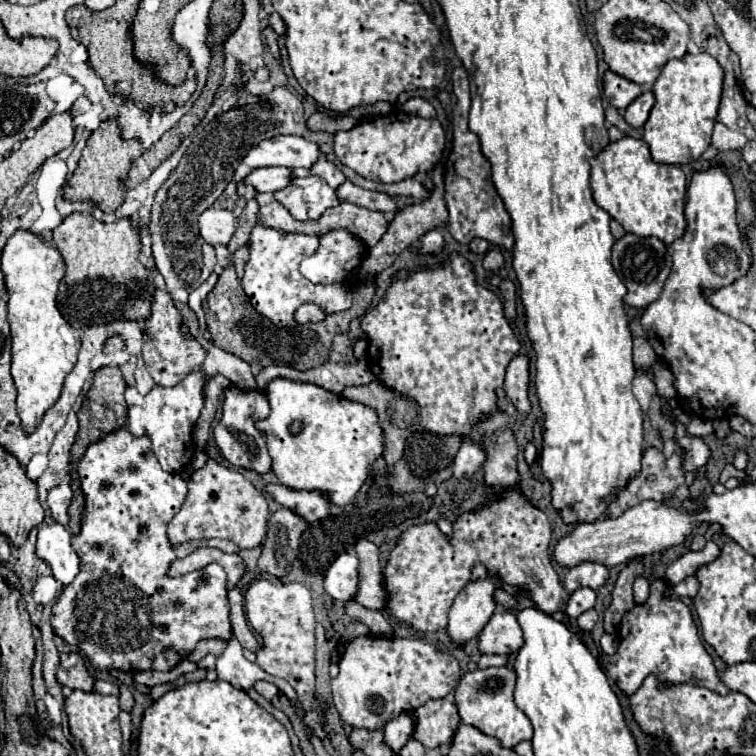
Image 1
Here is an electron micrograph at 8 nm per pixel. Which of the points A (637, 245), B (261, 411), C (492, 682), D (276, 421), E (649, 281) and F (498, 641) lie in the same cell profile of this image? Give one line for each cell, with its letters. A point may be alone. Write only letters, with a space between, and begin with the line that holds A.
A E
B
C
D
F

